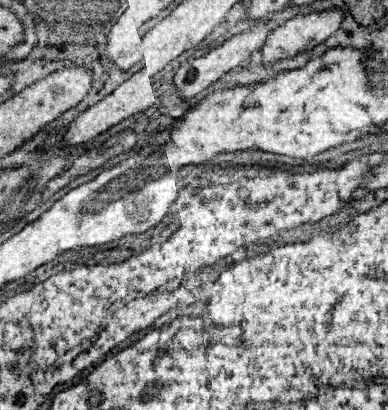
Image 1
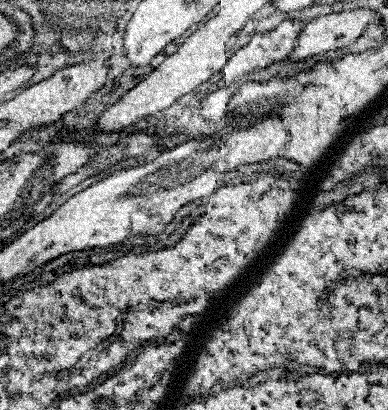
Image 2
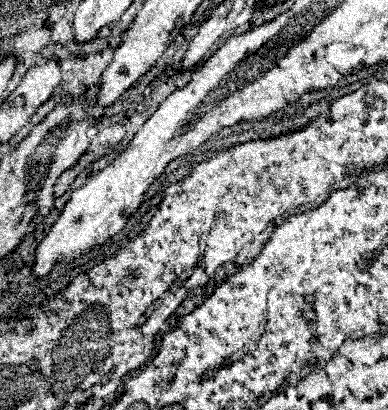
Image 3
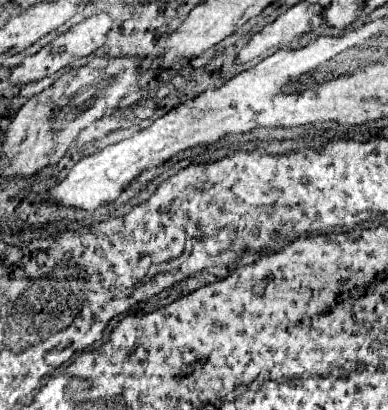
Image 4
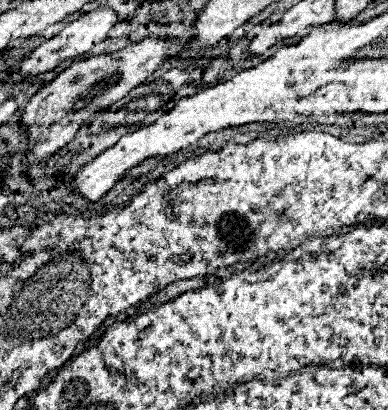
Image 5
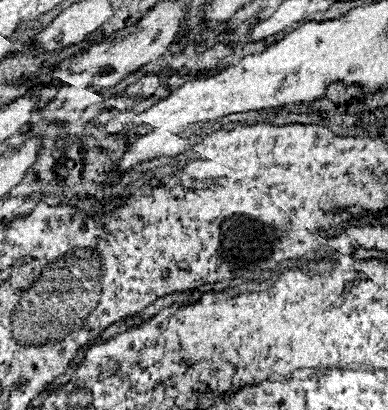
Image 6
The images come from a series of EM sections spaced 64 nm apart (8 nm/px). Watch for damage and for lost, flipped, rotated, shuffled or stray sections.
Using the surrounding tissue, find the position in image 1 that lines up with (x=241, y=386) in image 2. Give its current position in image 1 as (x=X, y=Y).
(x=264, y=400)

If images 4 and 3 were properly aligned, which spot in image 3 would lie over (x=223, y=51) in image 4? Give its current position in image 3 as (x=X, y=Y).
(x=179, y=49)

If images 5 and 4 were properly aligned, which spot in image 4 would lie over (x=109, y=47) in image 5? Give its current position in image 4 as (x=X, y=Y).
(x=109, y=47)

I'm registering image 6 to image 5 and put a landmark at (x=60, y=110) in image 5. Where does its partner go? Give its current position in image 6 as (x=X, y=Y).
(x=69, y=117)

